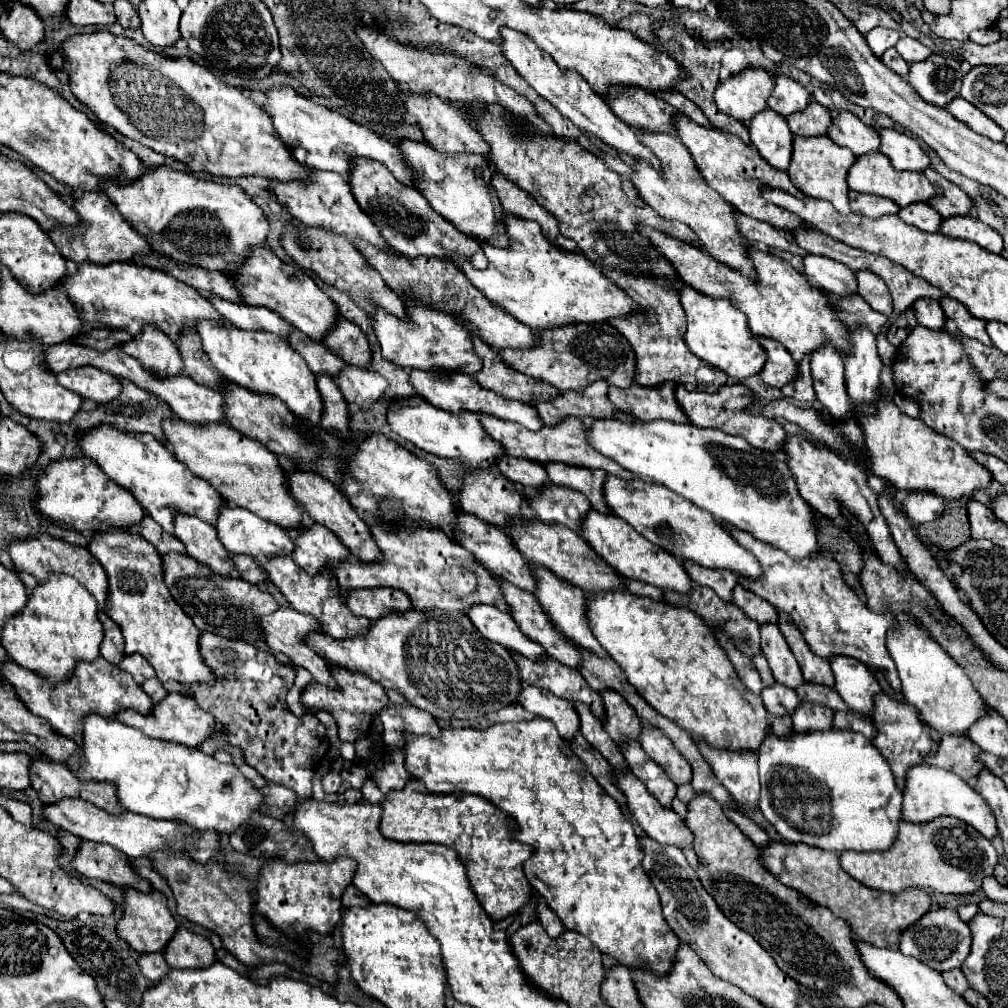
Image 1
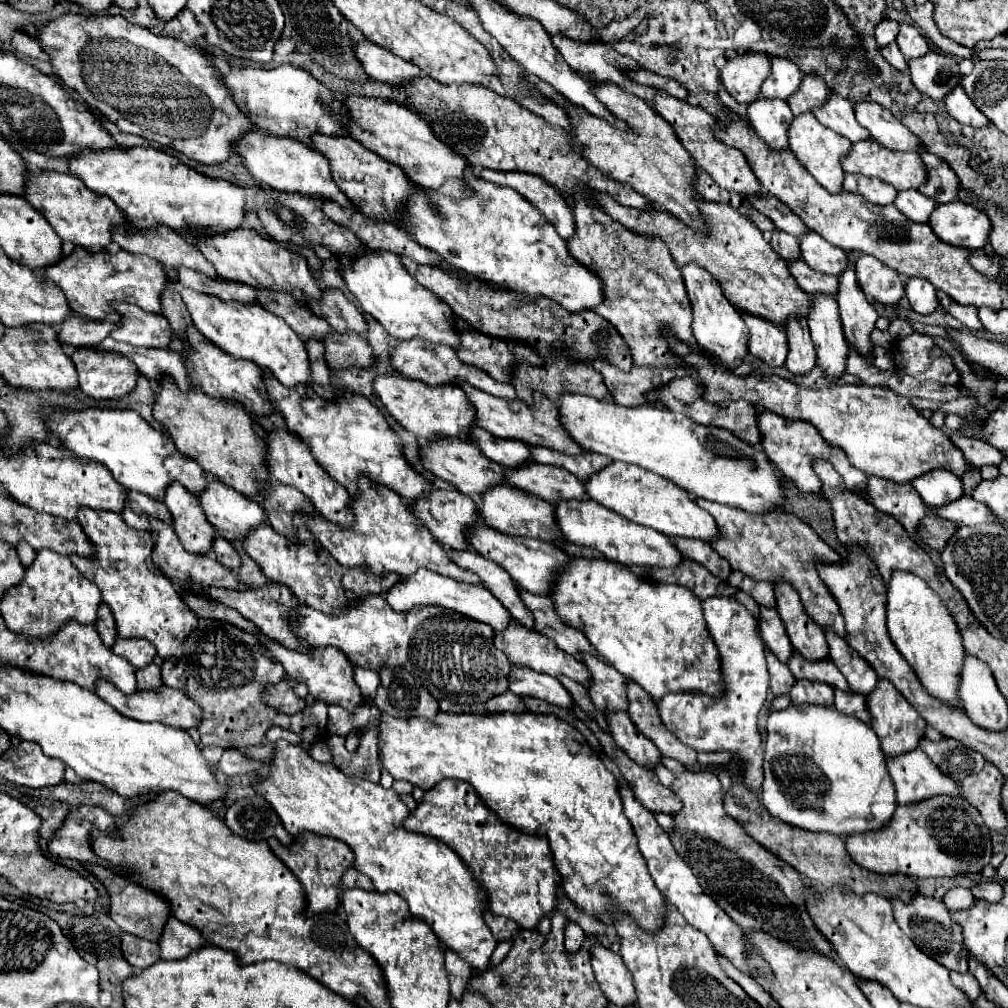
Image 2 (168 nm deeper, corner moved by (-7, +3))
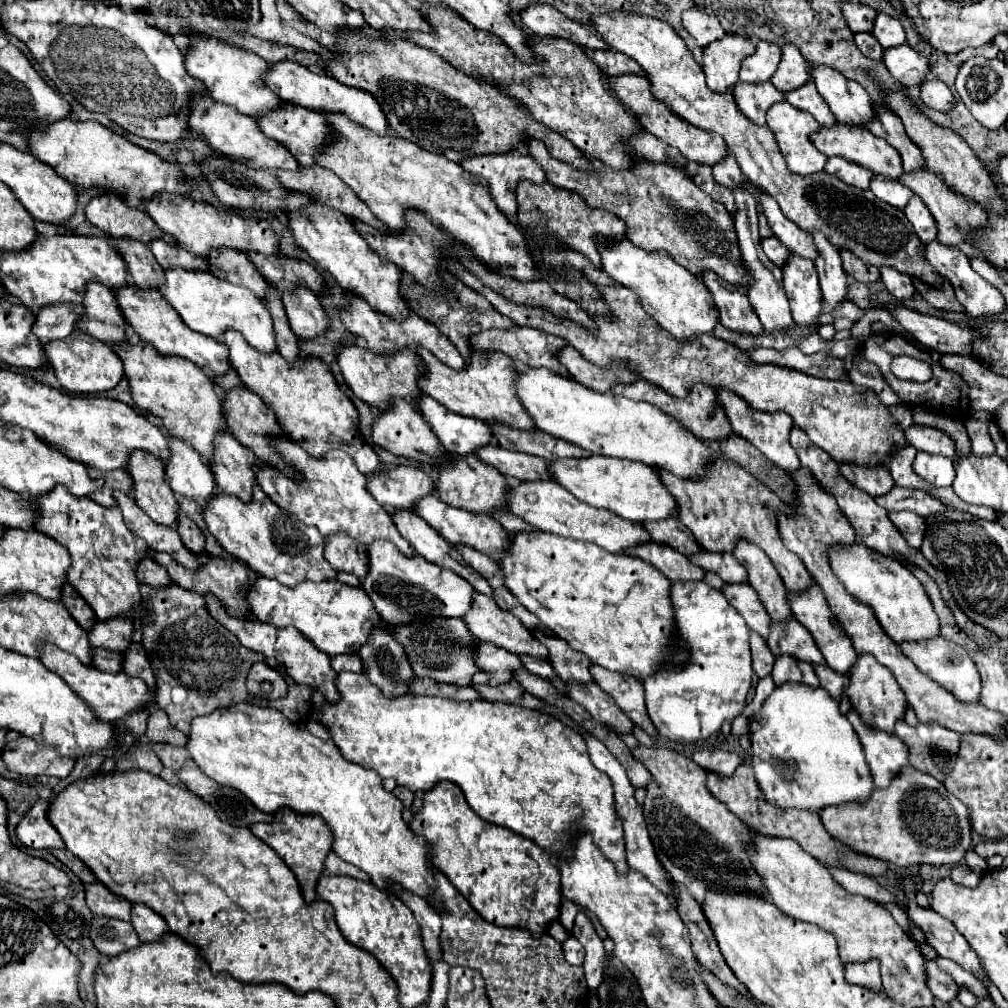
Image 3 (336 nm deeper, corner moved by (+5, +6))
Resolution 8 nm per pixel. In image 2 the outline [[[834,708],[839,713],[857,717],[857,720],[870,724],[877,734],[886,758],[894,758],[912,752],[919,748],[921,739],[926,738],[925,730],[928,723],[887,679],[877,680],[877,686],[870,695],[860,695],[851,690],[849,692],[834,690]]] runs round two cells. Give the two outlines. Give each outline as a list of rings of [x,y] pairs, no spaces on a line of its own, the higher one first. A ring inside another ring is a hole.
[[[887,679],[877,680],[877,686],[870,695],[866,695],[867,705],[871,712],[871,727],[875,730],[886,758],[894,758],[919,748],[921,739],[926,738],[928,723],[919,715],[901,693],[897,692],[893,683]]]
[[[834,690],[834,708],[839,713],[857,717],[857,720],[861,720],[865,724],[871,724],[872,716],[867,705],[866,695],[860,695],[851,690],[849,692]]]

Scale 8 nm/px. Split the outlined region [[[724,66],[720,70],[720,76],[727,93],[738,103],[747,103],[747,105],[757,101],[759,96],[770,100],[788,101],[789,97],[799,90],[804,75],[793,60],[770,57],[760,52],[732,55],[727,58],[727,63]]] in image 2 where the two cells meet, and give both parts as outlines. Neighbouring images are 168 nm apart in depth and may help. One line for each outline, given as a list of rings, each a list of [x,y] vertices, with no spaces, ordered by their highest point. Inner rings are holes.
[[[760,52],[732,55],[720,70],[727,93],[738,103],[751,105],[761,94],[761,87],[770,75],[771,57]]]
[[[771,57],[770,75],[763,82],[760,96],[788,101],[799,90],[803,75],[793,60]]]

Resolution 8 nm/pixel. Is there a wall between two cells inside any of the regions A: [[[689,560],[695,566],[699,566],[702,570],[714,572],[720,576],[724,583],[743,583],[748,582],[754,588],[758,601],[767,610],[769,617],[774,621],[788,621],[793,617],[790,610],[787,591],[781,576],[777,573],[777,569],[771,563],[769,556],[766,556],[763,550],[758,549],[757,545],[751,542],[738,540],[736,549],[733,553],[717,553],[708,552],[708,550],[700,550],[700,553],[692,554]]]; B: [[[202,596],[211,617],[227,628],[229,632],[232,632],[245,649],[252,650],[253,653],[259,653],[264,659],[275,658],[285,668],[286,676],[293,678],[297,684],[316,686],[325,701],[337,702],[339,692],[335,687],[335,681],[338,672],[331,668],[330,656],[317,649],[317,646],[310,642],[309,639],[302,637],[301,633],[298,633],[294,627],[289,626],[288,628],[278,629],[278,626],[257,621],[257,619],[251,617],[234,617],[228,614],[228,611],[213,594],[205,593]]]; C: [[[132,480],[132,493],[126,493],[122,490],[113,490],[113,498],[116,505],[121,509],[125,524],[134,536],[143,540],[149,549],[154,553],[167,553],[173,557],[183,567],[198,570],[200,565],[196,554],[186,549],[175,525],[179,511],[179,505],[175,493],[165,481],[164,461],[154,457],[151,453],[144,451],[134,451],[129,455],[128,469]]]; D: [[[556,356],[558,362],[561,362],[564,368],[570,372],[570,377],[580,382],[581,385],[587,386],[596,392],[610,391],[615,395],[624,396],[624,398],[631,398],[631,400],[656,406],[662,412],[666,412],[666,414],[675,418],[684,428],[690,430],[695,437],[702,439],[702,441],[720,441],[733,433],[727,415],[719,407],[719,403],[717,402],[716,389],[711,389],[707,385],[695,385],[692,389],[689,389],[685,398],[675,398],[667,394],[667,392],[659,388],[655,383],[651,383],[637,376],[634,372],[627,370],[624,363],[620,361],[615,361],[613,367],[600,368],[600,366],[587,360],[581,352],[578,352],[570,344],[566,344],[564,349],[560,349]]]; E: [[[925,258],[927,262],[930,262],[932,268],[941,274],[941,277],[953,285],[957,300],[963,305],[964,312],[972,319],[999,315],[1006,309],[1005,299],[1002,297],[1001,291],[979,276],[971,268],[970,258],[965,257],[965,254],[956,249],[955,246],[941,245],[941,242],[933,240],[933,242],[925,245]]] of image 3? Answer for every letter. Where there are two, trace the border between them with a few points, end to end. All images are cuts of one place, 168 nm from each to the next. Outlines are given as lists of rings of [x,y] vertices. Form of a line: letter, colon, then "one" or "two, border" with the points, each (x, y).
A: two, border (732, 553), (733, 557), (744, 568), (748, 581)
B: one
C: two, border (132, 493), (133, 500), (154, 521), (174, 527)
D: two, border (640, 377), (631, 382), (617, 382), (610, 390)
E: one

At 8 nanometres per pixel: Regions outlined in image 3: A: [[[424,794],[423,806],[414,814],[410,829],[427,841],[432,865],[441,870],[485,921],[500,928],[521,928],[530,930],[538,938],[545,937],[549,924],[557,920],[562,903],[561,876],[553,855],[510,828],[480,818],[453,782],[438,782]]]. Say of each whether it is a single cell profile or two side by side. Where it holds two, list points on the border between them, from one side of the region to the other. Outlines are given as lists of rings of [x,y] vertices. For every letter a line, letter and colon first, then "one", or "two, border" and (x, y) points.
A: one

